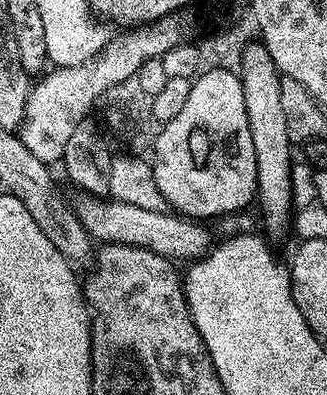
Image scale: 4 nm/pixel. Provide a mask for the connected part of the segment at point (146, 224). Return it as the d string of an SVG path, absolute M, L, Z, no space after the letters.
M80 193L78 197L73 202L75 214L96 243L145 248L179 264L190 264L211 251L213 239L202 221L190 220L167 210L149 212L149 208L137 208L133 204L108 200L94 194Z

